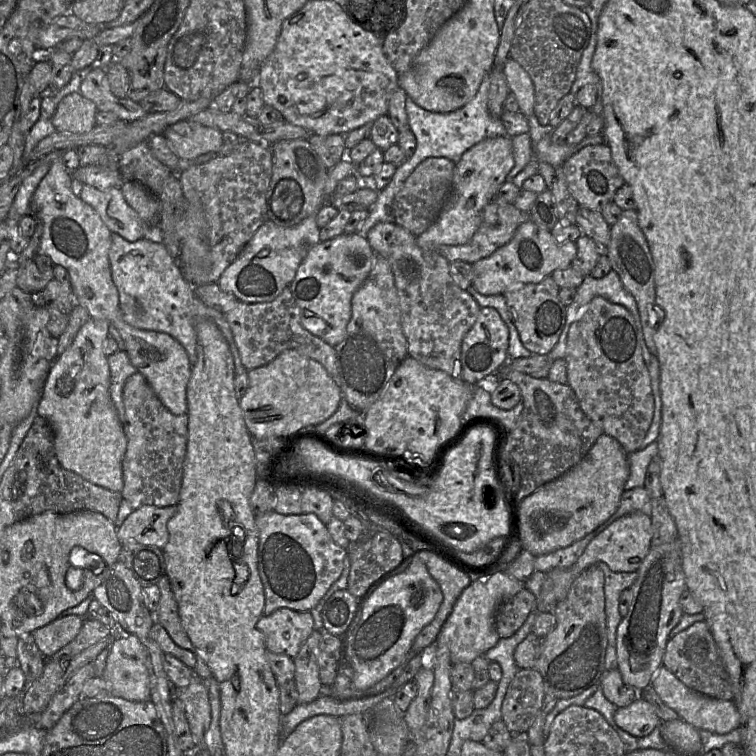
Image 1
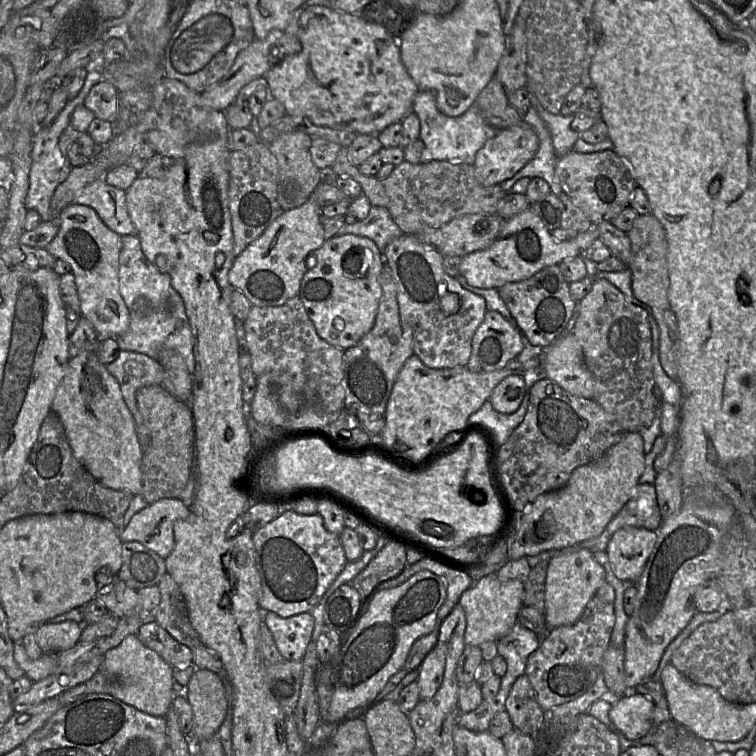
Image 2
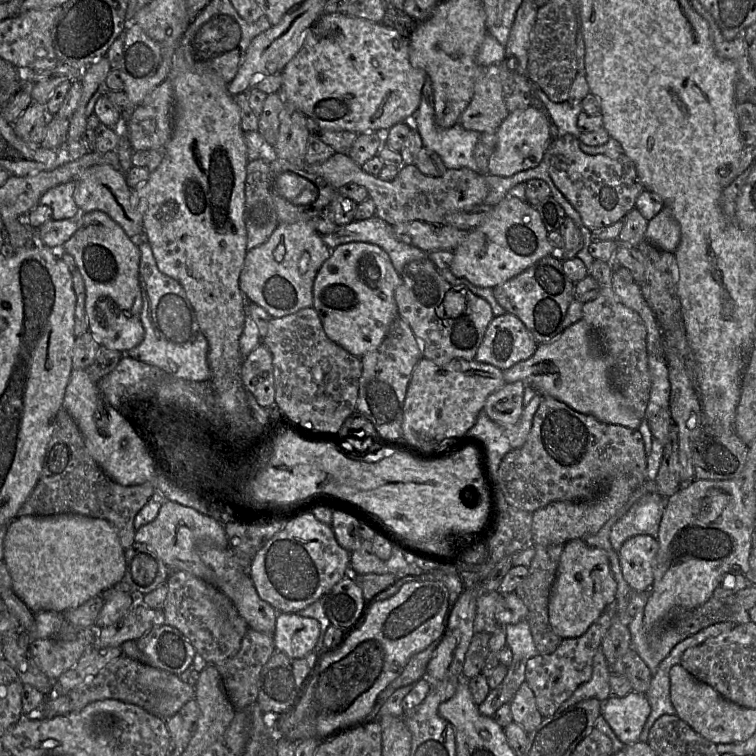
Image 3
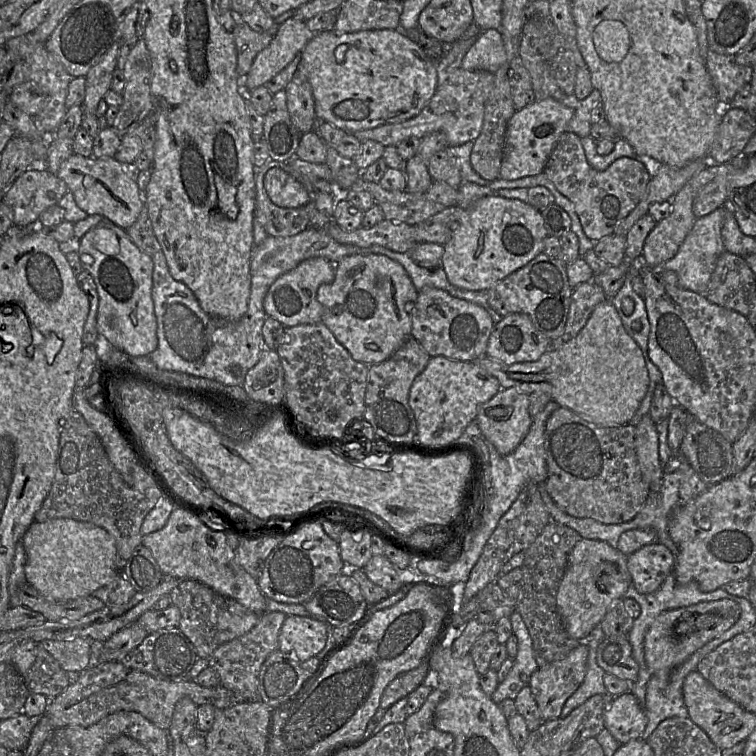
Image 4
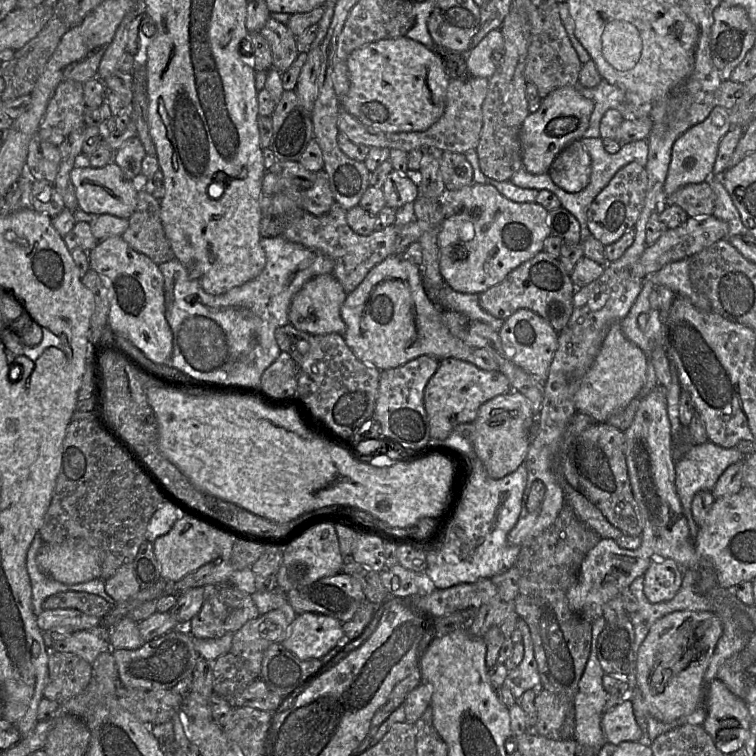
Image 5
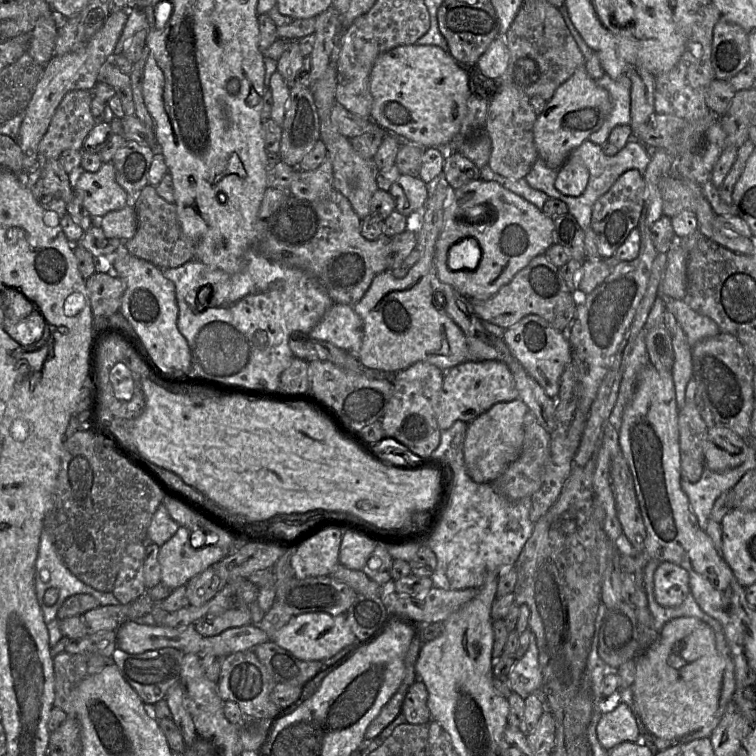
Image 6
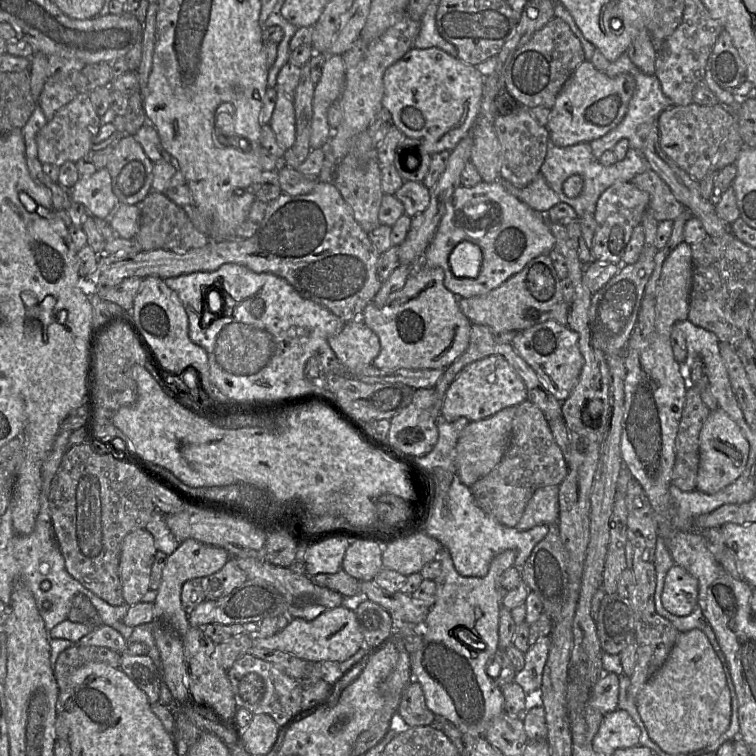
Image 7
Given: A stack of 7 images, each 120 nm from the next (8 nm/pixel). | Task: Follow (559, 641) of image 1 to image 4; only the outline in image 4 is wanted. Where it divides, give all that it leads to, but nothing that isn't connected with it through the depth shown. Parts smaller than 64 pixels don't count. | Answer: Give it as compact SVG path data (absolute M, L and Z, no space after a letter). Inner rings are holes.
M583 641L562 660L551 662L531 675L529 688L543 722L560 717L567 699L583 682L588 646Z

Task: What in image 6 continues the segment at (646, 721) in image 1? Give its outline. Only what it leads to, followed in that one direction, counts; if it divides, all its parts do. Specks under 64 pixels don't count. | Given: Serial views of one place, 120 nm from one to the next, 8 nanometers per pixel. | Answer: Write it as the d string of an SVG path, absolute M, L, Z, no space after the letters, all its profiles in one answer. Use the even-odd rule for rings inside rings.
M619 702L611 711L602 713L596 727L600 744L611 751L622 742L639 742L640 733L629 707Z

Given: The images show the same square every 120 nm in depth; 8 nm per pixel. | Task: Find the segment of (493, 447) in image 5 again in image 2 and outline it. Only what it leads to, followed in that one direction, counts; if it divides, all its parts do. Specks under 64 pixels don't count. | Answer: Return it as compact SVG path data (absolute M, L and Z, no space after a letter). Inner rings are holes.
M511 375L503 379L493 390L490 401L493 408L503 414L518 410L526 395L526 385L522 376Z

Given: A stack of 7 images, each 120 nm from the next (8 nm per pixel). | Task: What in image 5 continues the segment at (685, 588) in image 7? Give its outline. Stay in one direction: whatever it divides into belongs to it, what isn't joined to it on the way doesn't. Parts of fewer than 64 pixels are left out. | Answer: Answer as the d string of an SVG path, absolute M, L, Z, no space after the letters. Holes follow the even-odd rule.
M672 559L652 560L643 575L643 591L649 602L671 600L681 587L682 571Z

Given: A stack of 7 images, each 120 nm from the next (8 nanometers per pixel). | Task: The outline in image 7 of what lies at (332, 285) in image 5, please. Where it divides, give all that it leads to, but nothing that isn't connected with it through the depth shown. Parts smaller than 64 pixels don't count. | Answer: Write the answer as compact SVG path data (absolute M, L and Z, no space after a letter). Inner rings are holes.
M361 319L347 322L343 330L328 339L329 346L346 370L371 365L380 352L380 341Z

